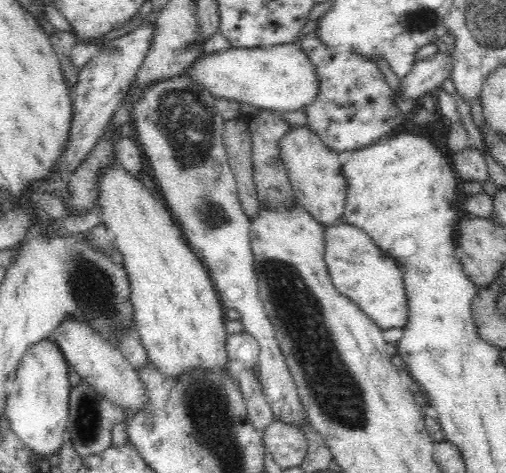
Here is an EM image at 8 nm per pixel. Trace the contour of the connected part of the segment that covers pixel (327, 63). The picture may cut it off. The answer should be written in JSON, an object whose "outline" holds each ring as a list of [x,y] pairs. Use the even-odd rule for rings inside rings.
{"outline":[[[309,32],[301,42],[319,81],[315,100],[302,108],[307,116],[306,126],[319,135],[327,148],[338,153],[359,150],[391,136],[391,132],[403,124],[405,115],[395,105],[392,90],[377,63],[351,48],[327,47],[317,33]]]}

